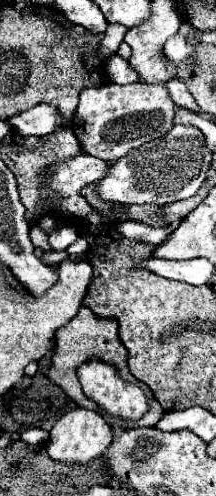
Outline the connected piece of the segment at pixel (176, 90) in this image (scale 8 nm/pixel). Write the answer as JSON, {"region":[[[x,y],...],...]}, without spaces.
{"region":[[[169,80],[167,88],[169,88],[169,94],[173,96],[173,100],[175,100],[177,106],[183,106],[183,108],[189,108],[193,112],[199,112],[197,104],[195,104],[195,100],[191,96],[191,92],[187,90],[187,86],[181,80]]]}

